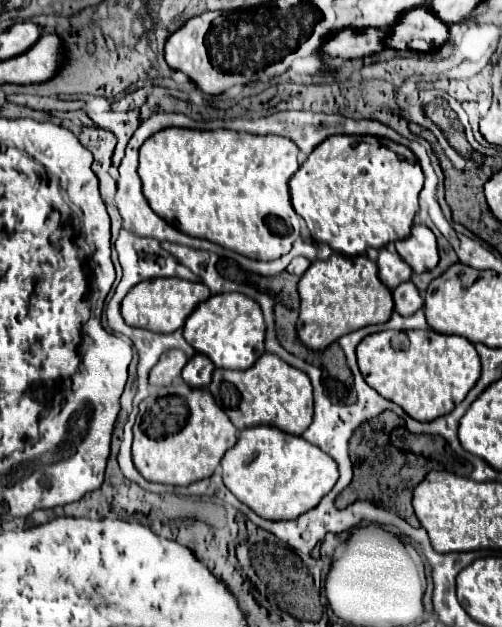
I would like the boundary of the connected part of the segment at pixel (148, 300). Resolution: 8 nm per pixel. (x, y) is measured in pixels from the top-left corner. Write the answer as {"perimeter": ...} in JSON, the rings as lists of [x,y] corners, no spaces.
{"perimeter":[[[149,279],[137,283],[121,301],[121,315],[127,325],[141,327],[157,333],[171,333],[183,327],[185,319],[193,313],[193,309],[209,299],[211,293],[203,283],[193,283],[185,279]]]}

